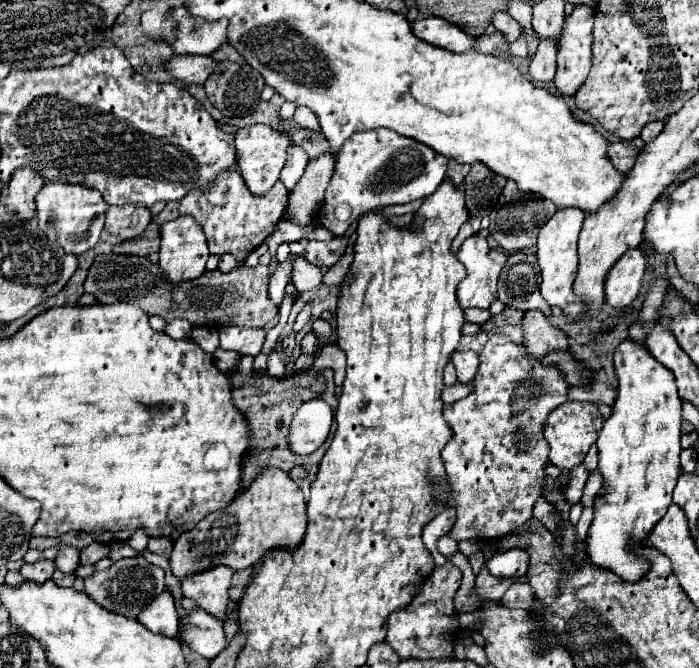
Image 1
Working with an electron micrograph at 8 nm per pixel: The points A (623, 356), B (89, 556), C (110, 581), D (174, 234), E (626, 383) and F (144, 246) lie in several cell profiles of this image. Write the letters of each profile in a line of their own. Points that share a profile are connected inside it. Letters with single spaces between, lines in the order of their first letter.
A E
B
C
D
F

